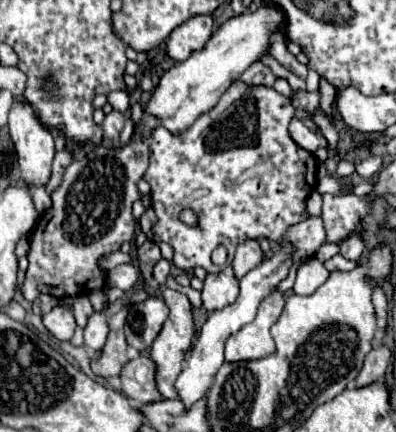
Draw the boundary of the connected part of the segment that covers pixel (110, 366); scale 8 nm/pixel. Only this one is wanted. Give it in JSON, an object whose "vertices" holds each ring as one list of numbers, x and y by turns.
{"vertices":[[132,305,122,307,114,317,108,319,108,341,104,345,104,349,100,349,94,357,92,357,92,371,100,377,112,377,112,375,120,375,124,363,128,363,126,357,126,337,124,337,124,321,126,315,130,311]]}

